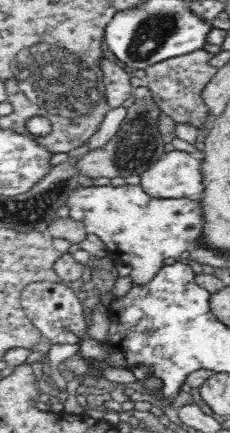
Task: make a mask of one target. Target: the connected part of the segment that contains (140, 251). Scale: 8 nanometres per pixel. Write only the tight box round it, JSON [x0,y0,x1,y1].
[65,185,202,285]

